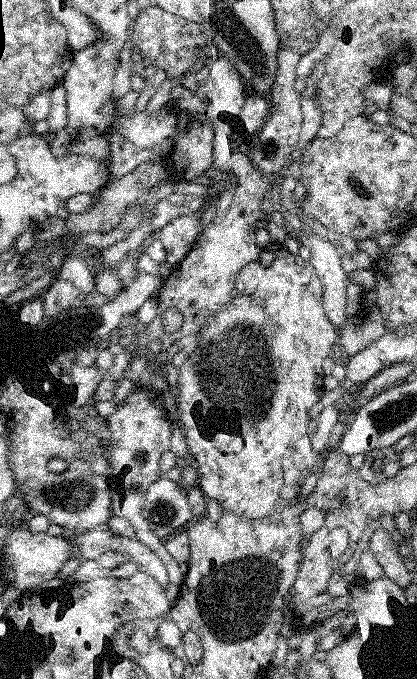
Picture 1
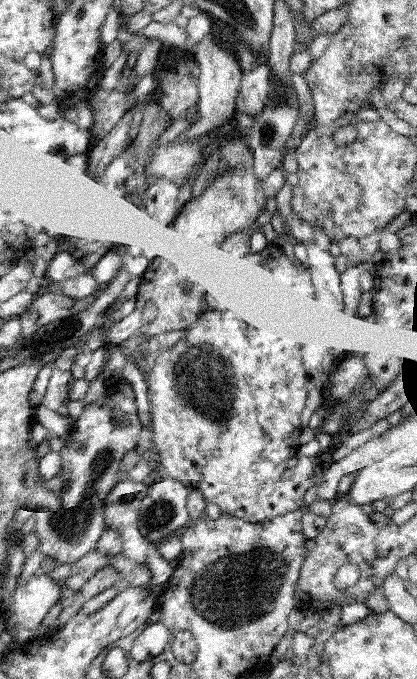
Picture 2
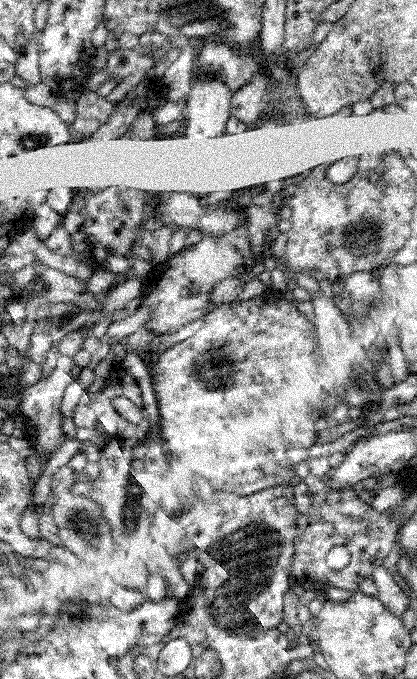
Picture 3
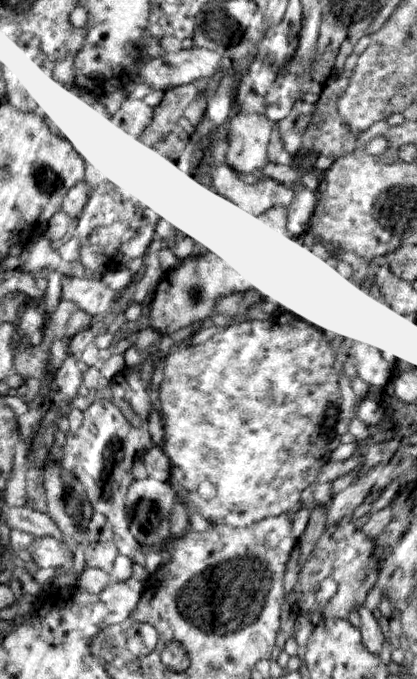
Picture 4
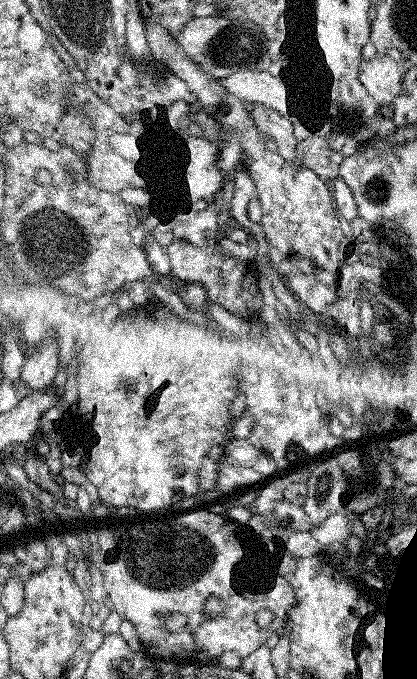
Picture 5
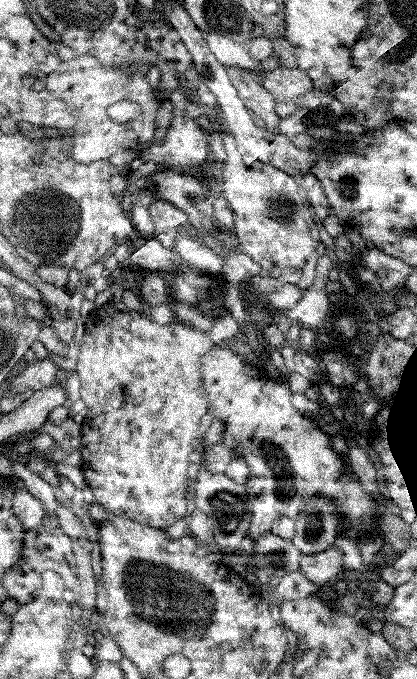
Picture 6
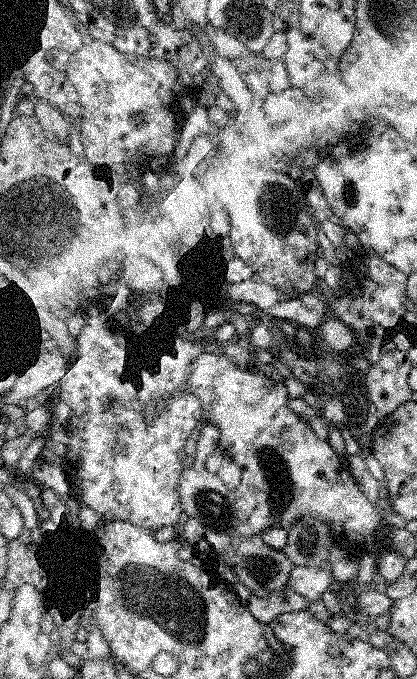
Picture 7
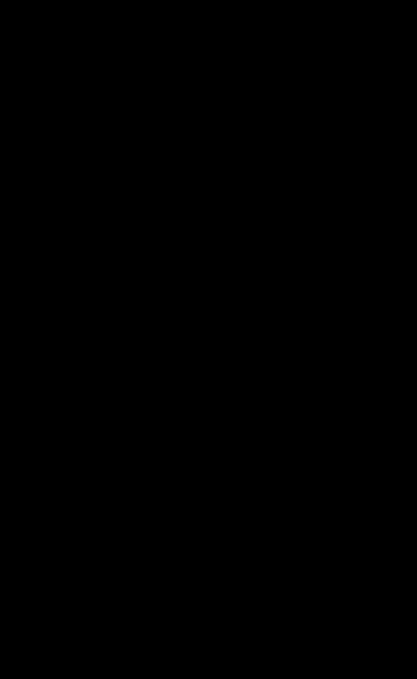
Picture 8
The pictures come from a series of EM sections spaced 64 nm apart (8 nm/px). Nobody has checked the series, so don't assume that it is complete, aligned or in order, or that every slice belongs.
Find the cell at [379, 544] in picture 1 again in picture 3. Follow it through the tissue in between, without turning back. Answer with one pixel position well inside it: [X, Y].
[389, 593]

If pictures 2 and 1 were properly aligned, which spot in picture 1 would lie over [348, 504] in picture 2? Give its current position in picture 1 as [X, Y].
[339, 461]

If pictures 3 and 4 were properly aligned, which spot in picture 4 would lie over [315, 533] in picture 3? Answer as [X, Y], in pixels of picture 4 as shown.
[306, 561]

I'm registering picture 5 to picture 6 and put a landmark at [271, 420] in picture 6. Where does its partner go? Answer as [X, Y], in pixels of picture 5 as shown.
[297, 425]

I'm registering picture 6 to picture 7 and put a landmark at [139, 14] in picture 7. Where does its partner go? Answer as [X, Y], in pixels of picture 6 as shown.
[115, 10]

